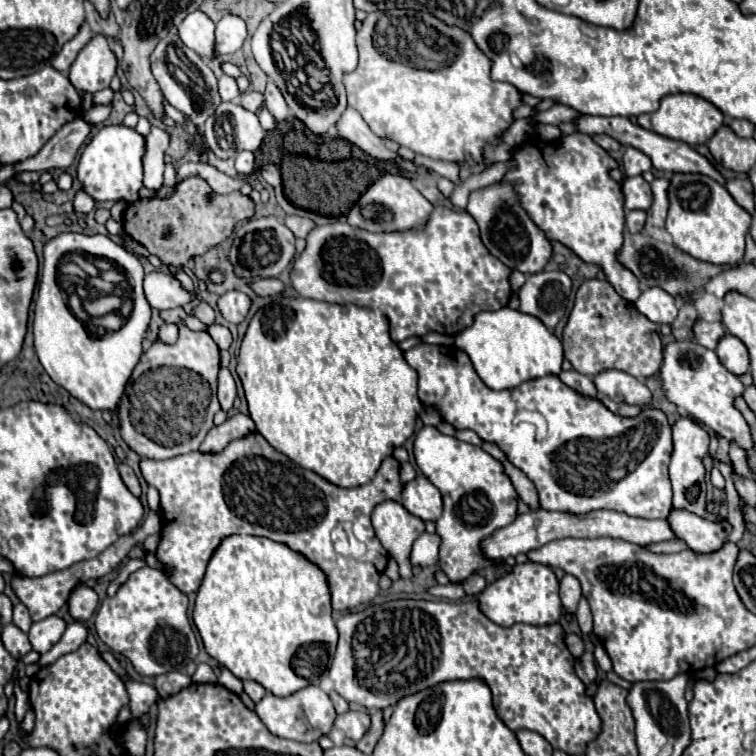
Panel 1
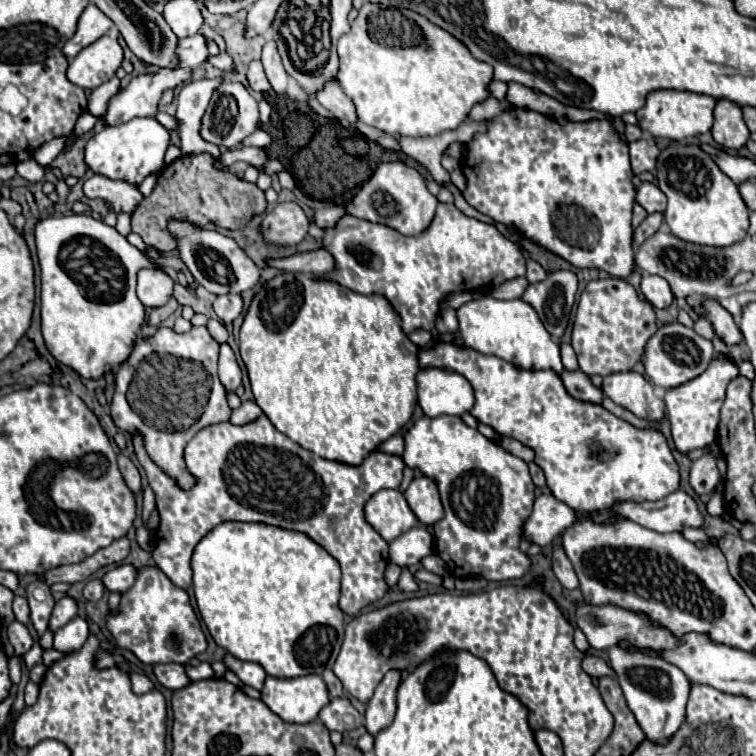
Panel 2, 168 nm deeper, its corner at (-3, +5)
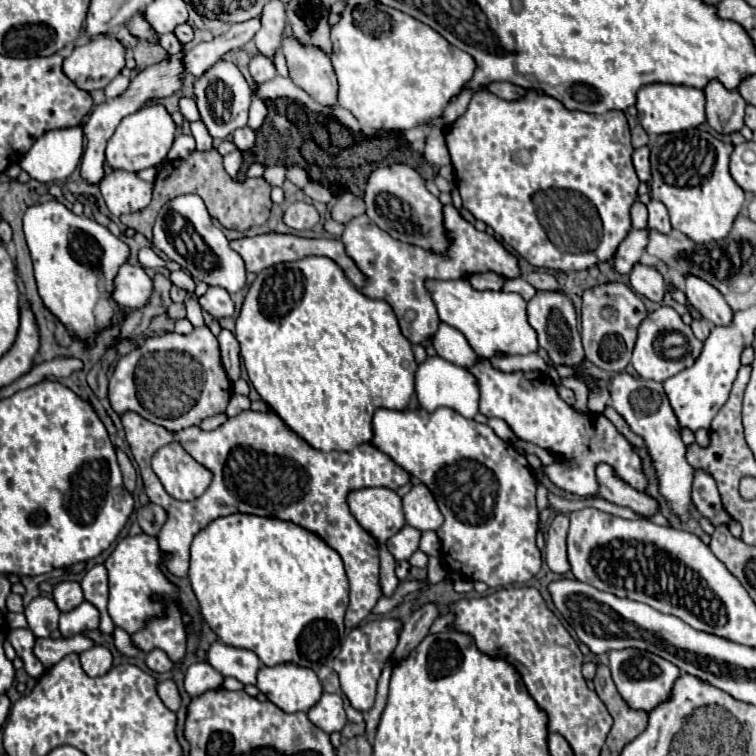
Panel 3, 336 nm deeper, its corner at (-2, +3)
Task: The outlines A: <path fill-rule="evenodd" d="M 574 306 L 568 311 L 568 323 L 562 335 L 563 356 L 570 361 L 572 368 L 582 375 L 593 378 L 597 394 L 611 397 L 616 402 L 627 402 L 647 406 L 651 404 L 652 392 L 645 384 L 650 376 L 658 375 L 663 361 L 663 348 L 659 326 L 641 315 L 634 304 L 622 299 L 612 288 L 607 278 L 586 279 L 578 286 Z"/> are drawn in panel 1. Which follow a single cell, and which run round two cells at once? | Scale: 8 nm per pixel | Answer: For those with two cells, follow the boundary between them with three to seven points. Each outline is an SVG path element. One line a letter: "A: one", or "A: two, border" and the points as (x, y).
A: two, border (593, 378), (601, 370), (617, 368), (628, 372), (644, 382)

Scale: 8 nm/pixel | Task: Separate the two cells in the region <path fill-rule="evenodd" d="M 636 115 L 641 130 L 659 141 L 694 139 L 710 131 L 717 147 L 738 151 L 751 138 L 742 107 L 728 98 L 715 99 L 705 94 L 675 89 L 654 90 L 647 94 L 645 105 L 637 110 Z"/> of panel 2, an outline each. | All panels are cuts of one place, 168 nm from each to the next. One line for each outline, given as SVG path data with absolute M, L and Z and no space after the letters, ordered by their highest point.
M660 89L649 92L645 105L636 112L639 127L656 140L682 141L708 133L714 124L716 99L696 92Z
M717 98L713 114L714 124L710 132L717 147L738 151L747 145L751 133L739 104L728 98Z

